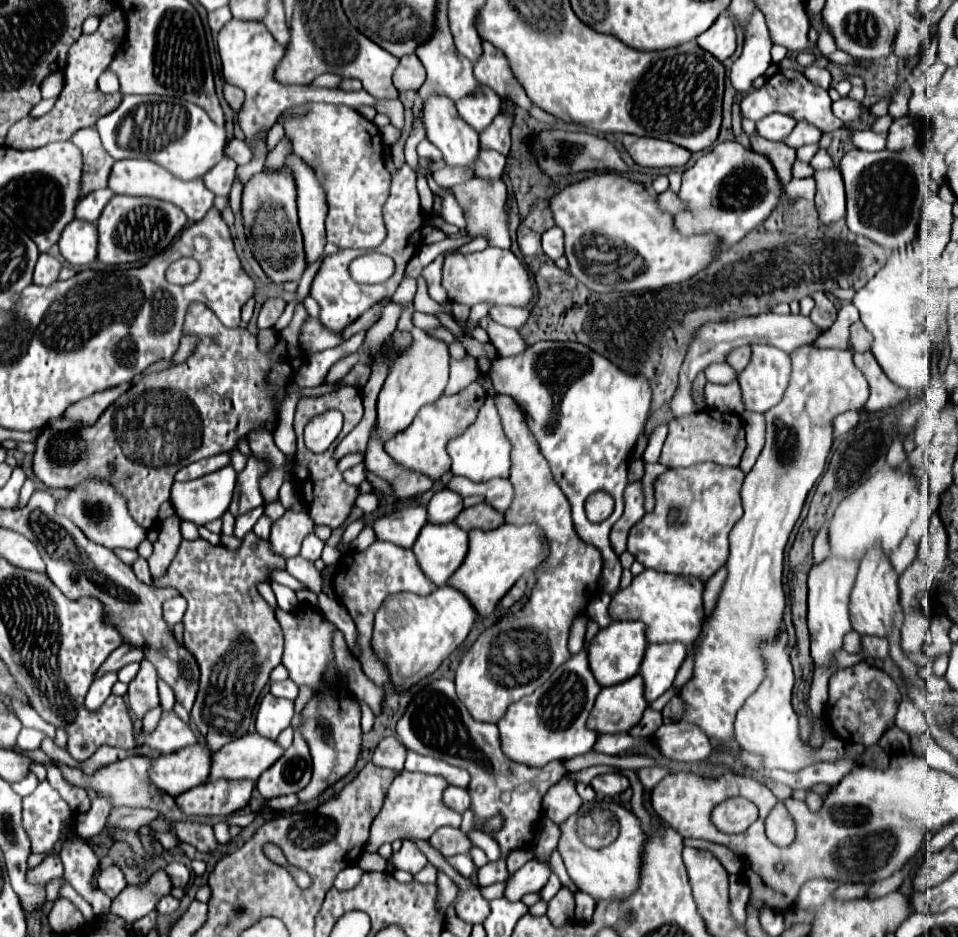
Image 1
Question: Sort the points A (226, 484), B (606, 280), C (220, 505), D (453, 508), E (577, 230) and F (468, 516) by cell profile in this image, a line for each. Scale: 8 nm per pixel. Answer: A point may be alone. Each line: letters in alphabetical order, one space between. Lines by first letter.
A C
B E
D
F

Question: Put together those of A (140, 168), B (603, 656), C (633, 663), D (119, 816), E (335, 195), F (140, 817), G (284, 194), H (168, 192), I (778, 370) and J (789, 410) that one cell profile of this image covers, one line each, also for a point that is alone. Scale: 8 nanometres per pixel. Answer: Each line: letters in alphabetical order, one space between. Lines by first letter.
A H
B C
D F
E
G
I
J

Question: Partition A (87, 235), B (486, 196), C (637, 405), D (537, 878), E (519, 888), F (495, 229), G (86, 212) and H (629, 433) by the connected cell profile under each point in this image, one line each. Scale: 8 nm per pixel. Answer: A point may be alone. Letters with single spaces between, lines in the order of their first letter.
A
B F
C H
D E
G

